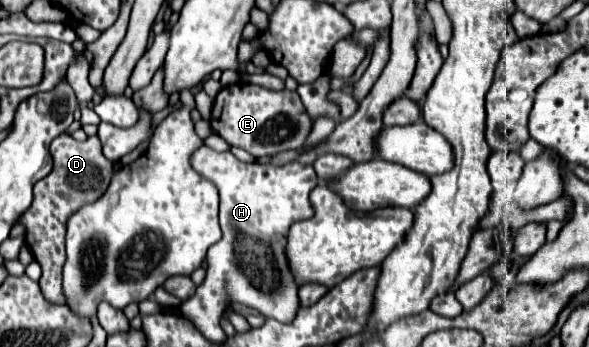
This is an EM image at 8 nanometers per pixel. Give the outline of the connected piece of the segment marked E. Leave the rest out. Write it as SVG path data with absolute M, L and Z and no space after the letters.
M230 84L224 86L214 98L212 130L222 136L230 146L238 146L250 152L254 158L272 156L282 150L296 150L304 144L312 130L312 120L308 118L304 104L296 92L290 90L268 90L256 84Z

